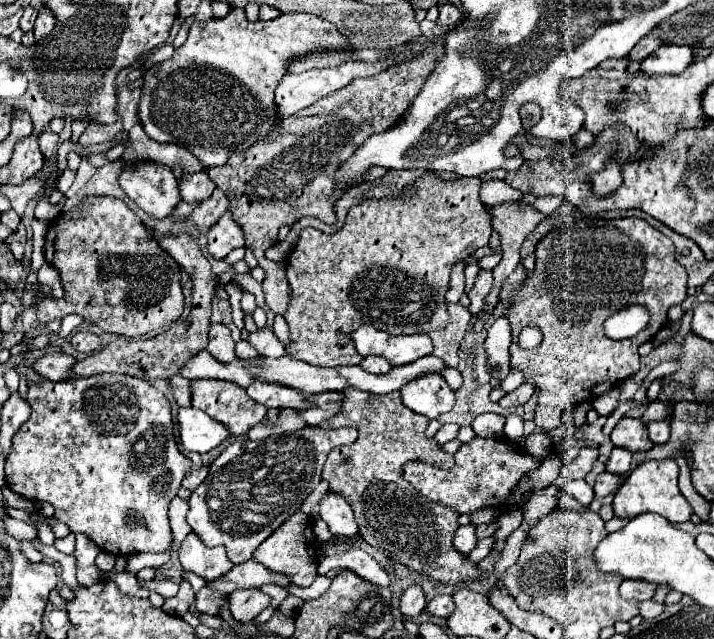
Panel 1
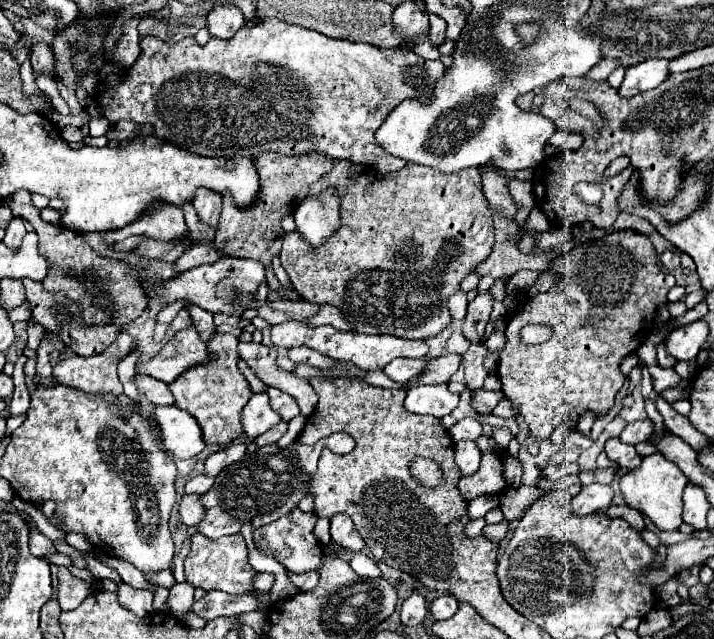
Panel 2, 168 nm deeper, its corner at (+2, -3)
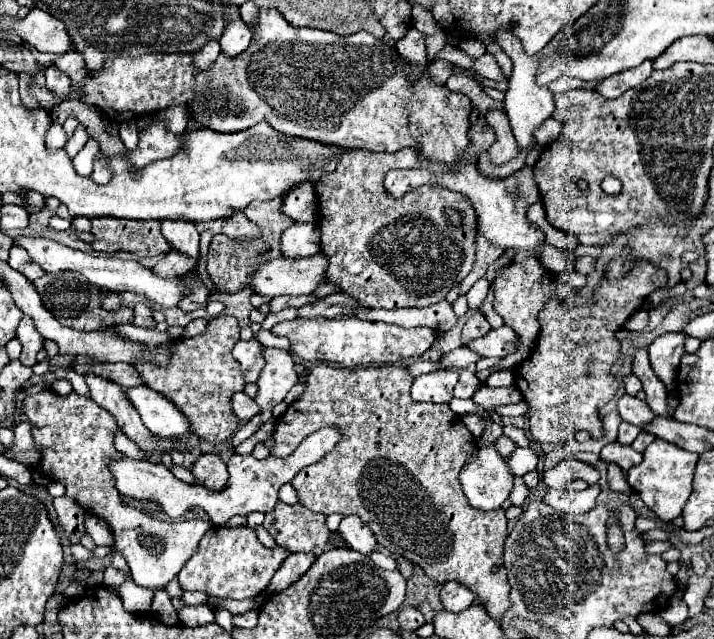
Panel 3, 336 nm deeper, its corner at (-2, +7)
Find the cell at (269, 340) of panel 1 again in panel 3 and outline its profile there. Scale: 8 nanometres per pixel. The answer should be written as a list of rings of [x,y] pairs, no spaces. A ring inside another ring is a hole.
[[[239,340],[233,348],[233,356],[235,360],[241,364],[241,372],[243,372],[243,380],[247,384],[251,382],[257,382],[261,370],[263,370],[263,356],[259,354],[263,346],[257,342],[257,340],[251,340],[251,342],[243,342]]]

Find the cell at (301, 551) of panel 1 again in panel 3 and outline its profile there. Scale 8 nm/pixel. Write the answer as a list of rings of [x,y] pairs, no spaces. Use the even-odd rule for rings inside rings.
[[[277,502],[277,506],[265,514],[263,526],[273,540],[289,552],[313,552],[319,556],[329,540],[325,516],[307,510],[303,504],[289,506]]]

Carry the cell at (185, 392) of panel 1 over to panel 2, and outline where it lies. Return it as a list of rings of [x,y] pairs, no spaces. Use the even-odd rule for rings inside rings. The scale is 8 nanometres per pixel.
[[[135,376],[139,392],[145,394],[145,398],[153,404],[175,404],[175,398],[169,390],[169,384],[151,376]]]

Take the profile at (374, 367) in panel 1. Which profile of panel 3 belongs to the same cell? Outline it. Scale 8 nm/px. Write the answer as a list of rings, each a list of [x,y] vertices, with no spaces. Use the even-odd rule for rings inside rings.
[[[457,348],[449,354],[445,354],[439,362],[443,368],[467,368],[469,364],[475,364],[479,360],[481,360],[481,356],[471,352],[469,348]]]

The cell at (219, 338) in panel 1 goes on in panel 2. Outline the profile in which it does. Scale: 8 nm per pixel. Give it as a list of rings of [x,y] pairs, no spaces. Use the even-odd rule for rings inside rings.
[[[189,306],[189,316],[191,316],[193,326],[195,326],[195,330],[199,332],[201,340],[203,340],[205,344],[209,344],[209,342],[213,340],[213,336],[215,336],[213,314],[207,312],[207,310],[203,310],[203,308],[199,308],[199,306]]]

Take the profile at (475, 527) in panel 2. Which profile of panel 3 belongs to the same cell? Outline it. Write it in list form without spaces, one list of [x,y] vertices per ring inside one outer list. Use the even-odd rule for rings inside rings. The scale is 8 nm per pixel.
[[[479,444],[475,454],[471,454],[463,466],[459,480],[471,506],[479,510],[495,510],[509,498],[515,476],[493,446]]]

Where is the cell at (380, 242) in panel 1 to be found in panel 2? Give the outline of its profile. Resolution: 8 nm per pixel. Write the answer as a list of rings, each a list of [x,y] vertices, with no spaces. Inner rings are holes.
[[[339,160],[333,170],[323,176],[323,180],[315,182],[311,192],[309,194],[319,194],[321,190],[325,190],[327,186],[337,186],[341,192],[343,192],[343,198],[341,198],[341,228],[335,236],[331,236],[325,244],[321,244],[319,248],[309,248],[307,240],[303,236],[299,236],[299,232],[289,232],[285,234],[285,240],[283,240],[283,248],[281,248],[281,264],[285,268],[285,272],[289,274],[291,278],[291,284],[293,288],[305,298],[305,300],[311,300],[311,302],[317,302],[319,304],[331,304],[331,306],[337,306],[343,314],[343,318],[353,326],[355,332],[361,332],[361,334],[391,334],[391,336],[399,336],[399,338],[421,338],[421,340],[427,340],[427,338],[433,338],[437,334],[441,334],[449,324],[451,324],[451,314],[447,310],[447,298],[453,296],[457,290],[459,290],[459,282],[461,278],[471,270],[475,268],[477,264],[481,264],[491,248],[493,248],[493,218],[491,218],[491,212],[487,208],[487,202],[483,198],[483,192],[481,192],[481,174],[479,170],[475,168],[469,168],[469,170],[463,170],[463,172],[457,172],[457,174],[439,174],[435,172],[433,168],[427,168],[427,166],[417,166],[417,164],[407,164],[403,170],[399,172],[391,172],[391,174],[381,174],[381,172],[375,172],[375,168],[367,168],[357,182],[349,182],[347,180],[347,172],[349,172],[349,166],[351,162],[347,160]]]

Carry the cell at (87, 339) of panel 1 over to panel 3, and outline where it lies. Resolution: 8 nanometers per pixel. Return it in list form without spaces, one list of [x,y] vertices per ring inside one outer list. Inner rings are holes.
[[[55,272],[55,274],[45,274],[43,278],[35,280],[35,288],[43,300],[43,304],[47,306],[47,310],[51,310],[51,314],[63,322],[63,326],[75,328],[75,330],[99,330],[101,326],[113,328],[119,324],[129,324],[133,322],[133,308],[129,306],[121,306],[119,310],[105,310],[101,306],[101,294],[103,288],[99,286],[91,286],[91,282],[87,282],[79,272]]]

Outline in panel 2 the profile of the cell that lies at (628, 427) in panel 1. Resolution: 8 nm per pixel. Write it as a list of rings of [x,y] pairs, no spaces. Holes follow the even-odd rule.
[[[609,438],[609,440],[605,442],[605,452],[607,452],[607,456],[609,456],[611,462],[615,462],[617,466],[627,468],[627,470],[637,468],[637,466],[641,464],[641,460],[643,460],[643,458],[637,454],[635,446],[625,444],[625,442],[621,442],[619,438]]]

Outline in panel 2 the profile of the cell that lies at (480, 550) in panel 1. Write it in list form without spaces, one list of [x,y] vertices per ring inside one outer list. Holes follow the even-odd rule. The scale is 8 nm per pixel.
[[[503,520],[503,522],[499,522],[499,524],[491,524],[491,526],[485,526],[483,528],[483,536],[487,538],[487,540],[493,540],[493,542],[501,542],[503,538],[505,538],[505,534],[507,534],[507,520]]]

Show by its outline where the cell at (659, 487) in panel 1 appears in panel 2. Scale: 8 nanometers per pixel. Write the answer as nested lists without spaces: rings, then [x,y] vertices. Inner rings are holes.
[[[655,452],[647,458],[643,458],[639,468],[623,474],[619,484],[621,484],[621,494],[625,498],[625,504],[629,508],[635,508],[641,514],[645,514],[659,530],[677,530],[683,524],[681,496],[683,496],[683,490],[689,484],[689,480],[683,476],[681,468],[675,462],[671,462],[665,456],[661,456],[659,452]]]

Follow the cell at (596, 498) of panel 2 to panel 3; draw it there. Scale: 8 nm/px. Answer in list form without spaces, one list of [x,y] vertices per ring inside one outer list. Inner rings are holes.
[[[593,484],[583,492],[573,490],[549,490],[543,496],[543,502],[555,510],[567,512],[567,514],[585,514],[595,508],[595,498],[599,496],[599,486]]]

